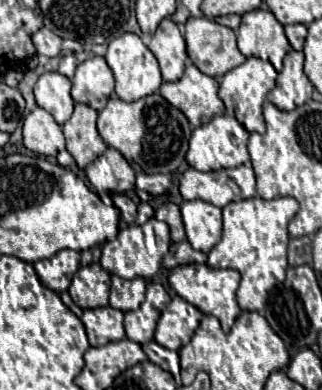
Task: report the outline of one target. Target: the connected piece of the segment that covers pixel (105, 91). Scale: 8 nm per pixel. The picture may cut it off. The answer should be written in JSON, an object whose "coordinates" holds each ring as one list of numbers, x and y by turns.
{"coordinates":[[90,57,82,61,72,79,72,99,102,111,114,91,114,75,104,57]]}

